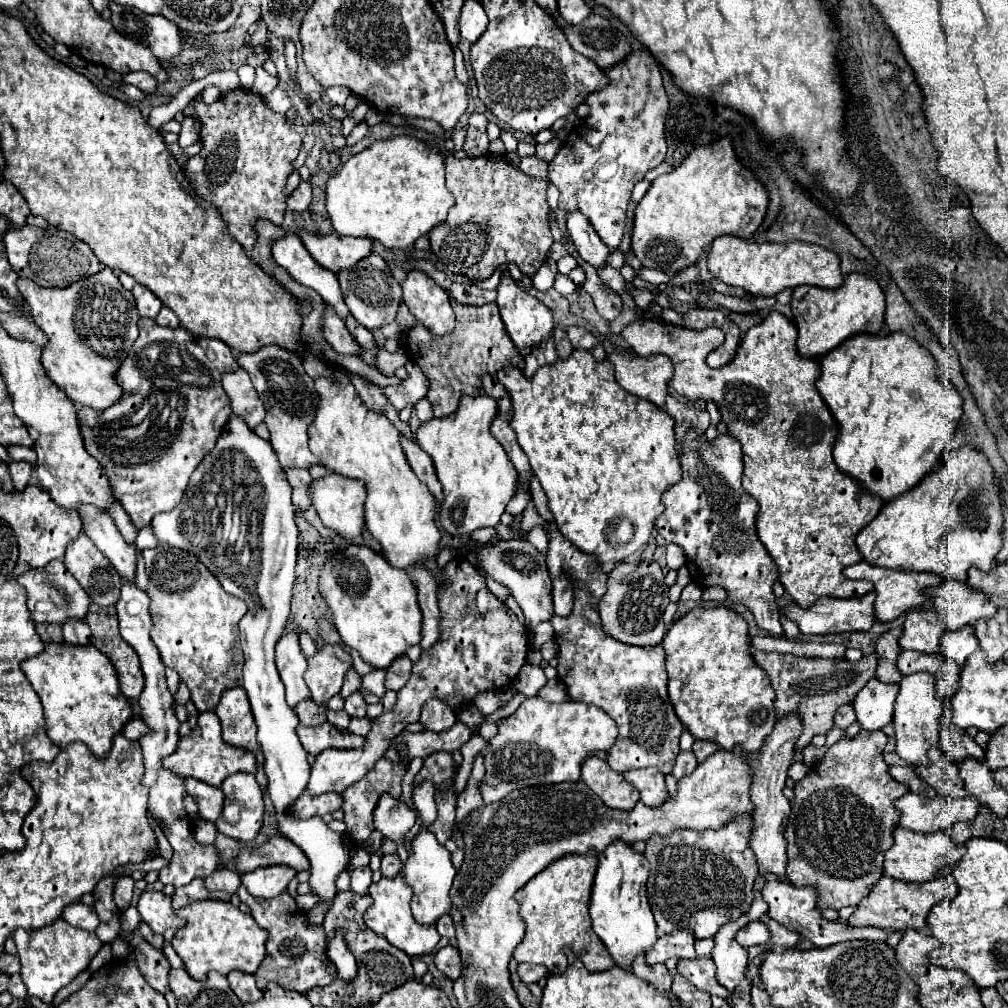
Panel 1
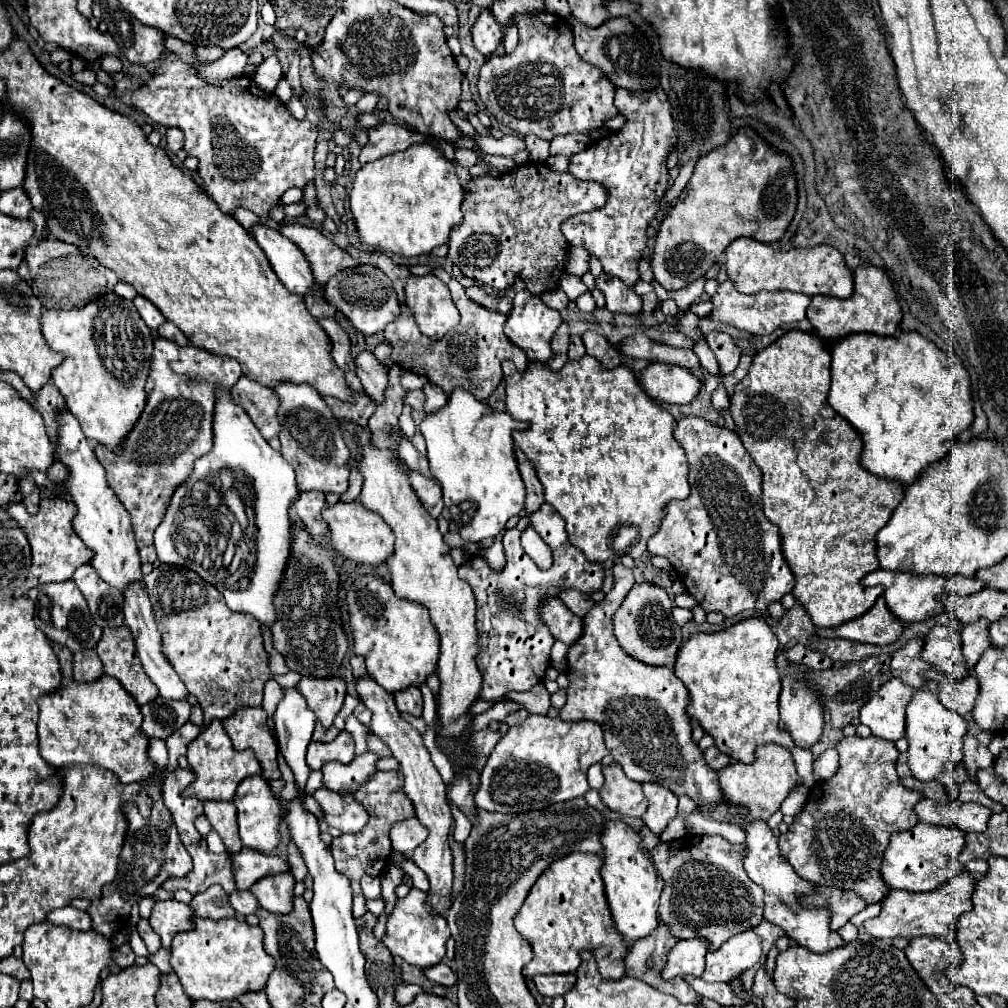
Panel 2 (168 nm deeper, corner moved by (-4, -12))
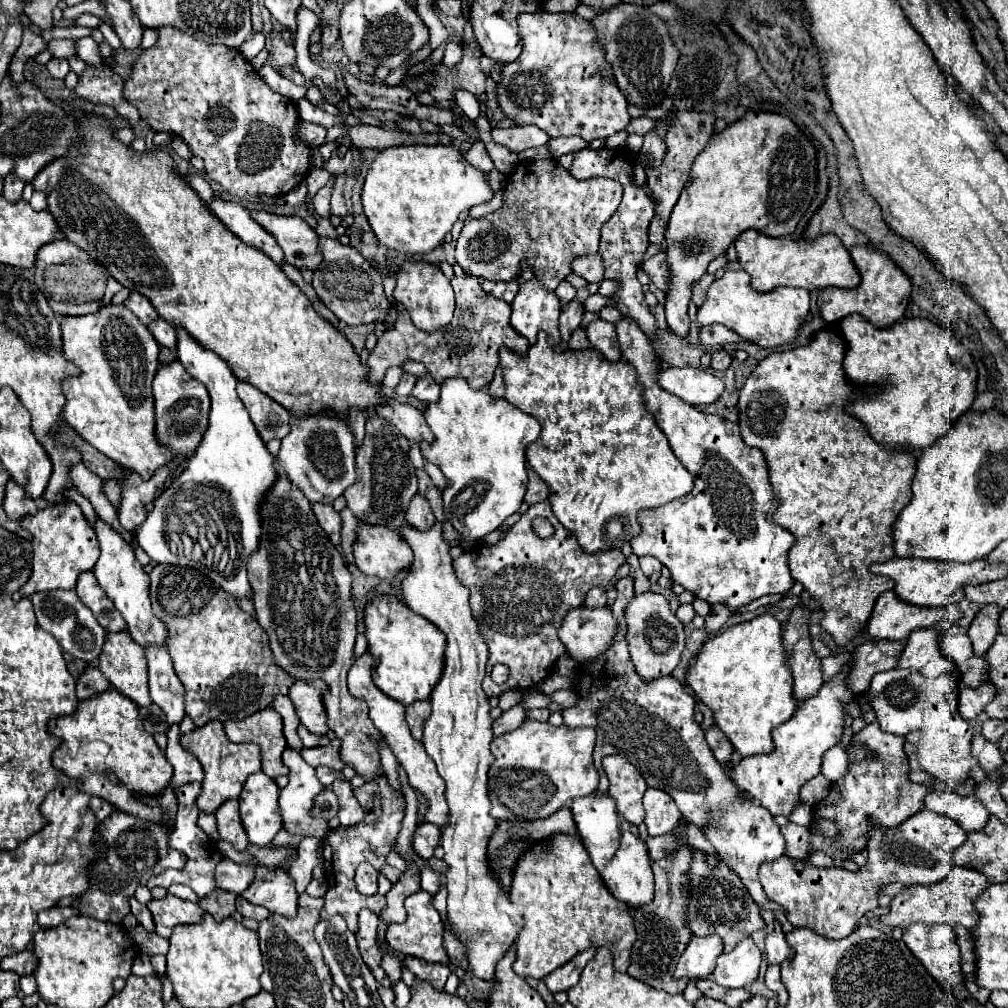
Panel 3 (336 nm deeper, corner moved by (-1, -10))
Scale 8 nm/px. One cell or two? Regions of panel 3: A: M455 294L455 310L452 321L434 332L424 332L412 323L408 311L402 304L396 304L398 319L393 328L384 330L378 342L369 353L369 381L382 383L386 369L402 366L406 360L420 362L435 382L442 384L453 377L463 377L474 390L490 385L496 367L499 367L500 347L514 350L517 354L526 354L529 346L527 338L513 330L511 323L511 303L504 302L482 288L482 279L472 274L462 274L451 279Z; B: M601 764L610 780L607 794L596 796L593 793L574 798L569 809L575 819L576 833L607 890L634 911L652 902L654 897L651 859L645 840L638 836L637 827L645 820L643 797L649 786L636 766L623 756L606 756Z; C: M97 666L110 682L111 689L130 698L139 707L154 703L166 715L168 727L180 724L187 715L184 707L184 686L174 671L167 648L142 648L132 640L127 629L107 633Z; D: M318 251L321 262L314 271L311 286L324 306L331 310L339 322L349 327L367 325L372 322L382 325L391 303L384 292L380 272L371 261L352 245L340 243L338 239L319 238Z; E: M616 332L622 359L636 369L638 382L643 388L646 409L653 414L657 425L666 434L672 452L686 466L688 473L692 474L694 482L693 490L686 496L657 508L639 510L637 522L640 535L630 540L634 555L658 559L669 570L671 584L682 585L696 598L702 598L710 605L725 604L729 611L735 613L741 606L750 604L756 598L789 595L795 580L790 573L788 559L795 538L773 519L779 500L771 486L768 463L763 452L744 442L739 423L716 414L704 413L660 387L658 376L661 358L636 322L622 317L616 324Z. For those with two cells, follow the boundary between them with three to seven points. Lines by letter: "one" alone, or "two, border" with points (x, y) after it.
A: one
B: two, border (607, 792), (615, 802), (617, 811), (628, 822), (636, 825)
C: two, border (145, 649), (144, 657), (147, 664), (148, 692), (153, 702)
D: one
E: one

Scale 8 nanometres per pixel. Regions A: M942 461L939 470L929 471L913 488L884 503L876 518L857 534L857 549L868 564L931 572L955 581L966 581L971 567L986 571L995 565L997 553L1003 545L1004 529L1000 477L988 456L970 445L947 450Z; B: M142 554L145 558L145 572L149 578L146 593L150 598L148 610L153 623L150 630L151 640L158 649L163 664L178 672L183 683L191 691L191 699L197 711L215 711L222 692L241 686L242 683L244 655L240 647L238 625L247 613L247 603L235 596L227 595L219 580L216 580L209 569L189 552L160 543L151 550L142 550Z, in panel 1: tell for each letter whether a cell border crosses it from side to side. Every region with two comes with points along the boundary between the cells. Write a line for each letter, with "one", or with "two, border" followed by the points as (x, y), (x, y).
A: one
B: one

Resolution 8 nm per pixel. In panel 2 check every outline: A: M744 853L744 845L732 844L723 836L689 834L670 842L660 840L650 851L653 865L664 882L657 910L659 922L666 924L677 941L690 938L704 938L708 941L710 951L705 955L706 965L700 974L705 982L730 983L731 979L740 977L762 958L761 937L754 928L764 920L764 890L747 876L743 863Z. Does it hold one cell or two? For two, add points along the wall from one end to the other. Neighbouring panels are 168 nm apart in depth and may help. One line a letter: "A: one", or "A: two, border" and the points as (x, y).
A: two, border (753, 929), (736, 933), (718, 948), (710, 951)

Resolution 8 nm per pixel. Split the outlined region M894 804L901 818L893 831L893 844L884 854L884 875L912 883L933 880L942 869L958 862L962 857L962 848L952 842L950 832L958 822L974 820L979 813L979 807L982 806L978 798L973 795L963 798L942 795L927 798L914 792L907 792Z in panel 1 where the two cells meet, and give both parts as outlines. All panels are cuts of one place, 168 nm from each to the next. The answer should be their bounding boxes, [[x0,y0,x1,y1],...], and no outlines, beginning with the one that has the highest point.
[[894,792,982,833],[884,825,962,883]]

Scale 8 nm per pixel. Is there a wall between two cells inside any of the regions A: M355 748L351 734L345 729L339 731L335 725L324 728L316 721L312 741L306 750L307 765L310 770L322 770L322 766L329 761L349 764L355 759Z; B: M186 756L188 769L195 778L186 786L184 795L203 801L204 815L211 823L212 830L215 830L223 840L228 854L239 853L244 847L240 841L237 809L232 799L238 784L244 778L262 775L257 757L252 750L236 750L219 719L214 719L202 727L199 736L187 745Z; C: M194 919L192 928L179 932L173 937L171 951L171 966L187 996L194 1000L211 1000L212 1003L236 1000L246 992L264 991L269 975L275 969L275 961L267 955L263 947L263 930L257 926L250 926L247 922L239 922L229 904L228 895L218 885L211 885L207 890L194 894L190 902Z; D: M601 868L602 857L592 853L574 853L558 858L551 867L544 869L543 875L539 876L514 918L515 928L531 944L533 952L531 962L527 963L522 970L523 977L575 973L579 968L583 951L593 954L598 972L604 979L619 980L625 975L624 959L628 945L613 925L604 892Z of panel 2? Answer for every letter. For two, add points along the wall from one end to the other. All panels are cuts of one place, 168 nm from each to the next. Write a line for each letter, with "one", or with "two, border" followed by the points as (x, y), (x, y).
A: two, border (340, 731), (330, 741), (312, 741)
B: two, border (203, 801), (207, 799), (231, 801)
C: two, border (194, 917), (214, 918), (234, 917)
D: one

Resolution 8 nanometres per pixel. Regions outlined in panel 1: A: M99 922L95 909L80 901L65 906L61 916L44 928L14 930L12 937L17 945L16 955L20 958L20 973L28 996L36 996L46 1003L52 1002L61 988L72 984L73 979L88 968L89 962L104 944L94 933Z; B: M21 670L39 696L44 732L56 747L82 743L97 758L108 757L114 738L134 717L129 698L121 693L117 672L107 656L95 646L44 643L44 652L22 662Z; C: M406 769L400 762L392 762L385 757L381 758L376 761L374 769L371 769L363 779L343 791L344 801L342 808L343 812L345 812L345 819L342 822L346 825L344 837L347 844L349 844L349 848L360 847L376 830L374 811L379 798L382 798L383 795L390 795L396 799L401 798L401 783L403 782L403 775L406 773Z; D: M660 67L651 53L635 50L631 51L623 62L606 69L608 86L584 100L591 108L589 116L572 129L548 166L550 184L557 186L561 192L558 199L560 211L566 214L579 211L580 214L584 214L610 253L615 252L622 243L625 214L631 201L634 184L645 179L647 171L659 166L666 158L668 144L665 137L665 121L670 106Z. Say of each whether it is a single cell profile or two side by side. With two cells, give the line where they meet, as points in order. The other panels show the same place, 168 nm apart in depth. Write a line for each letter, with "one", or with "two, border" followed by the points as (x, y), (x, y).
A: two, border (60, 916), (76, 927), (93, 931)
B: one
C: one
D: one

